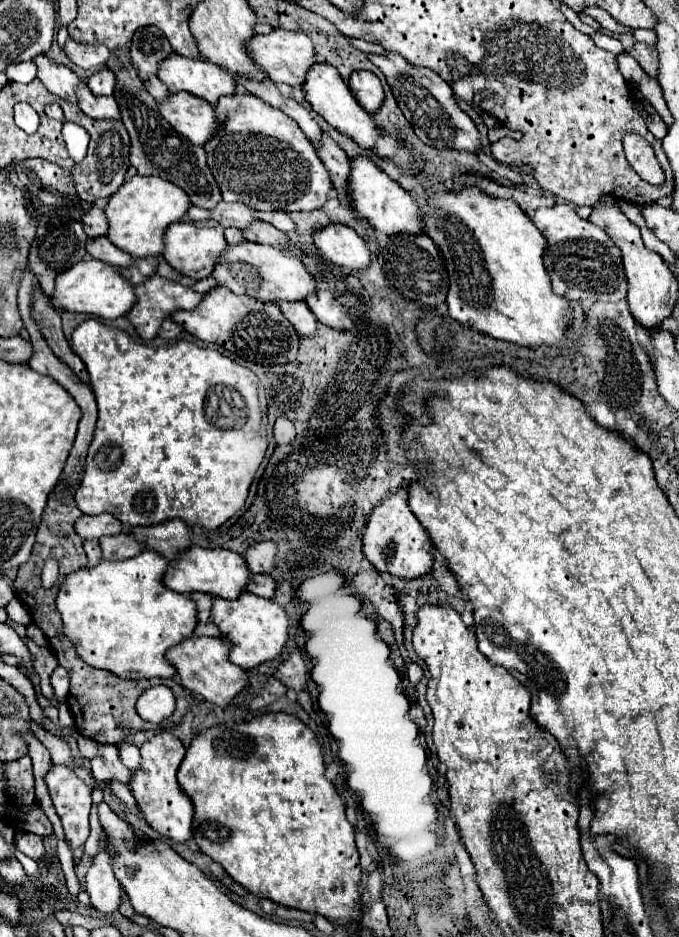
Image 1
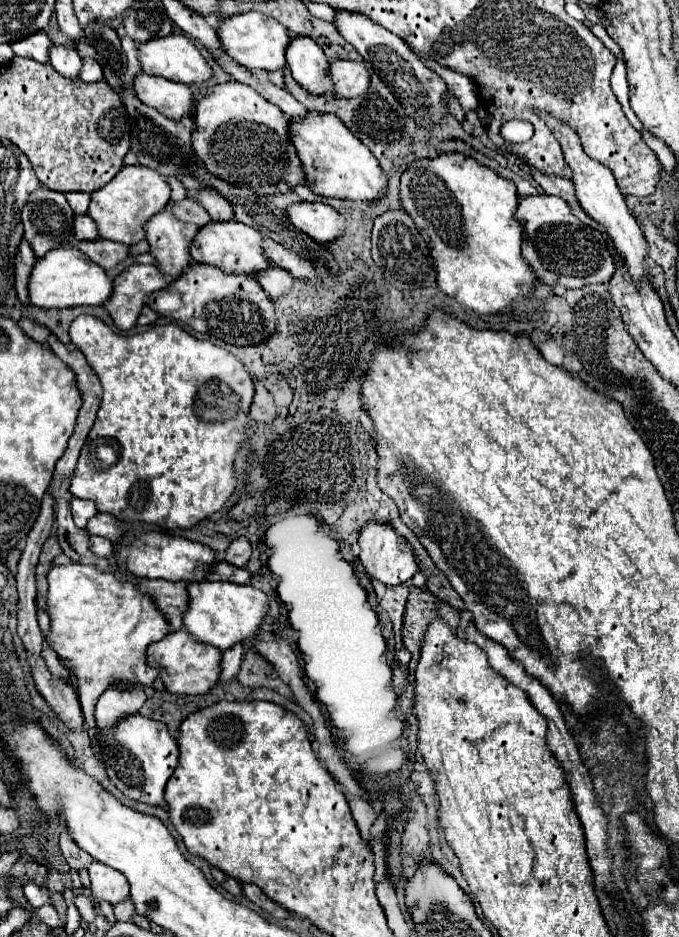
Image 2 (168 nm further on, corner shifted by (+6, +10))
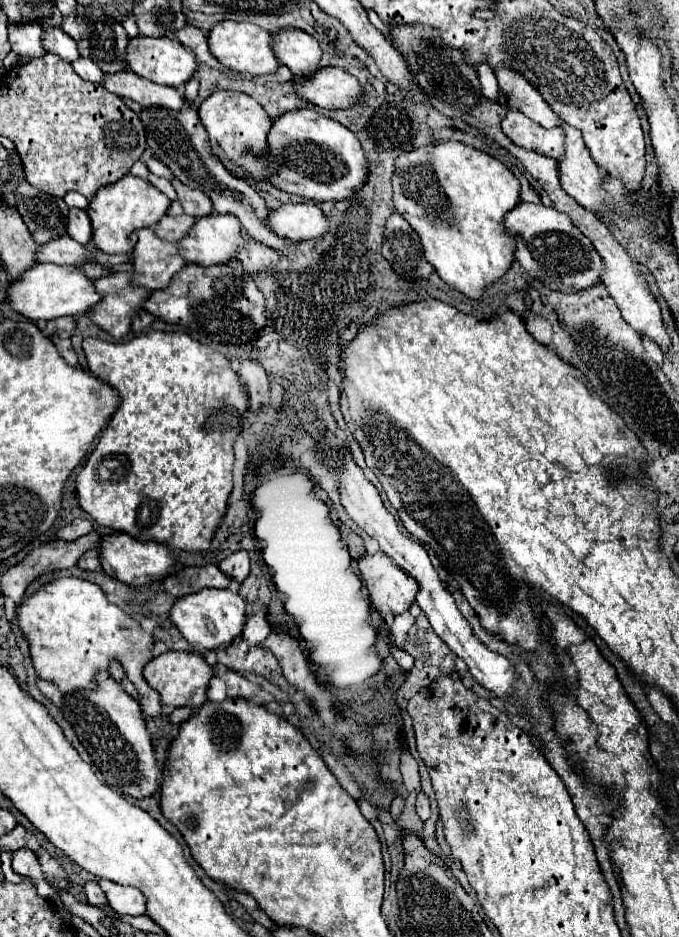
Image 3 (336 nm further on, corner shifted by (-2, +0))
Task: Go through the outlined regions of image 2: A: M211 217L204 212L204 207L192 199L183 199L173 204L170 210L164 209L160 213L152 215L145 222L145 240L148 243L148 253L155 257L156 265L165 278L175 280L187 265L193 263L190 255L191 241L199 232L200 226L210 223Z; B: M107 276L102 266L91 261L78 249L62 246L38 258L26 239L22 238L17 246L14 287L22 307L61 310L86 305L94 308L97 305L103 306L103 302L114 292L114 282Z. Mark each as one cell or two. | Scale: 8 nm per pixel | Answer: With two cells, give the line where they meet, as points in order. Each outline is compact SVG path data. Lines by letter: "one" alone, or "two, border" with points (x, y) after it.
A: two, border (170, 210), (180, 220), (200, 225)
B: two, border (37, 257), (30, 271), (27, 284), (27, 296), (30, 306)

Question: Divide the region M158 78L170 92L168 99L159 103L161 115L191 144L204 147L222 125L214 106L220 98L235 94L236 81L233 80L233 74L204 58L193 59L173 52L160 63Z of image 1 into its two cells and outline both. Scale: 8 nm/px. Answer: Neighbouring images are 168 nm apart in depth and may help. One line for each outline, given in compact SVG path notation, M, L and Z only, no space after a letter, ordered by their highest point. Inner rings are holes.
M172 53L169 58L160 63L158 78L169 88L170 94L179 92L191 93L194 97L201 97L208 103L215 106L220 98L229 97L235 94L236 81L233 74L211 61L183 57L178 53Z
M191 93L168 95L168 99L159 103L159 111L177 133L195 146L204 147L222 125L214 106Z

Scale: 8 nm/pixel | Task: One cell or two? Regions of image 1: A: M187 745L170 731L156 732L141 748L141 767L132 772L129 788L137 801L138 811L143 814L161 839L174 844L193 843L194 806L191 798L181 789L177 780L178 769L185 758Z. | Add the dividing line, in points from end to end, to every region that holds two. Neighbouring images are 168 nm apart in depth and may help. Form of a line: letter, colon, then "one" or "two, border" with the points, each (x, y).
A: one

